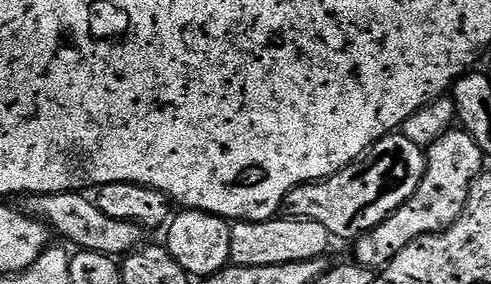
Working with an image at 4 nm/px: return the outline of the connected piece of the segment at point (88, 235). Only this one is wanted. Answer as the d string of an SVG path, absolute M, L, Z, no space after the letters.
M28 193L19 196L16 201L18 212L45 221L55 234L67 237L79 250L87 249L97 253L107 253L115 259L125 258L143 244L144 230L141 225L117 221L112 215L104 215L100 207L89 196L76 193Z

